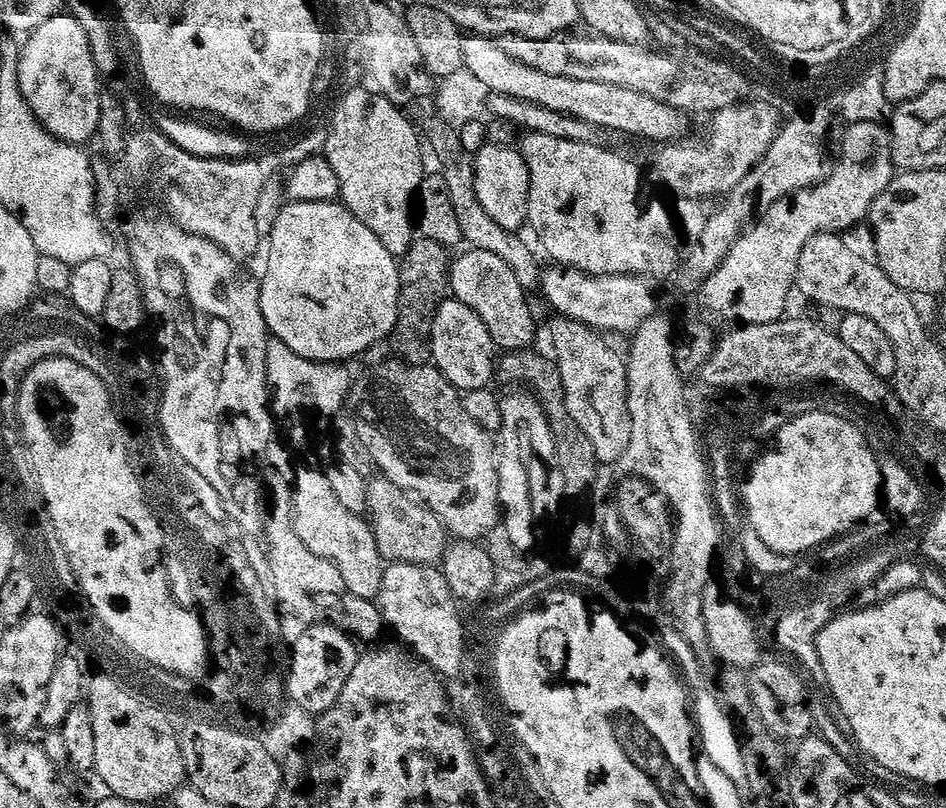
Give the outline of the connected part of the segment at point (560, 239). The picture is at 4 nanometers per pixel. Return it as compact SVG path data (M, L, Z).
M531 130L525 131L519 137L518 149L525 160L526 170L529 171L529 196L527 205L527 223L532 224L544 252L549 256L549 261L560 266L576 268L580 272L588 272L591 276L609 276L610 274L653 274L664 272L676 260L676 228L672 225L672 216L668 208L656 196L644 192L644 180L640 177L640 168L632 160L627 160L620 152L611 152L608 148L596 144L592 140L567 140L566 138L553 138L550 134L538 134Z

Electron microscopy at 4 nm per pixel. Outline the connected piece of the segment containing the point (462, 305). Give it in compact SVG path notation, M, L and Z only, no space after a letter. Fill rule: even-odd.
M455 298L440 301L430 326L430 350L431 363L461 393L487 388L493 383L491 380L494 380L497 371L498 349L482 318L478 318L478 314L474 314L466 302Z

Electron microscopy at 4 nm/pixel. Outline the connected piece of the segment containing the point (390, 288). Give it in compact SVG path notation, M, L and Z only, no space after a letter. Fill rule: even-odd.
M294 200L285 203L281 213L278 214L278 218L274 221L273 228L266 235L266 247L269 252L266 274L259 277L258 280L262 318L266 322L269 333L279 343L286 345L290 350L294 350L294 354L298 354L307 360L321 362L348 360L351 356L356 356L359 352L366 351L371 344L378 343L383 336L384 339L391 337L392 327L396 321L398 302L400 301L400 270L397 257L392 256L390 250L386 250L386 246L382 246L382 242L378 242L378 238L374 233L355 214L345 208L343 203L336 200L319 200L318 202Z

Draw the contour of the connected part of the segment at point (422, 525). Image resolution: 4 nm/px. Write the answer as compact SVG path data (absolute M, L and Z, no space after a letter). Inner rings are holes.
M376 474L367 481L366 519L372 528L378 554L386 562L410 562L411 564L439 565L444 549L450 543L444 523L411 492L402 486L394 486L390 478Z

